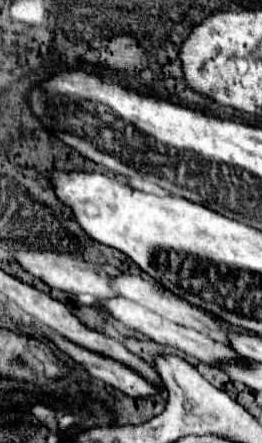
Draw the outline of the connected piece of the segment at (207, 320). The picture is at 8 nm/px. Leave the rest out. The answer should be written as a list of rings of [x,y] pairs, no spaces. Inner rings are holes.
[[[121,272],[121,274],[117,274],[117,276],[111,278],[111,288],[113,288],[119,296],[123,296],[123,298],[135,302],[135,304],[145,306],[145,308],[149,308],[151,312],[155,312],[155,314],[159,314],[159,316],[163,316],[163,318],[167,318],[167,320],[173,320],[173,322],[177,322],[177,324],[181,324],[181,326],[195,328],[195,330],[207,334],[211,340],[221,342],[221,344],[227,344],[227,340],[225,340],[225,330],[221,328],[221,324],[219,324],[213,316],[207,316],[207,312],[205,312],[203,308],[189,304],[189,302],[187,302],[185,298],[181,298],[181,296],[175,296],[173,292],[169,292],[167,288],[163,288],[159,282],[155,282],[155,280],[149,278],[149,276],[131,274],[131,272]]]

